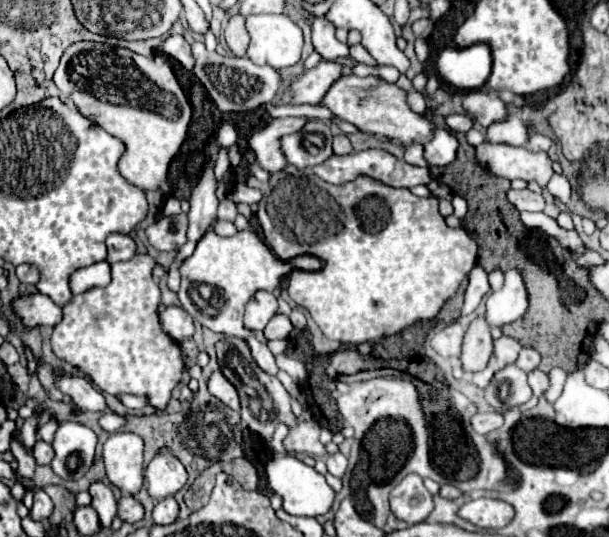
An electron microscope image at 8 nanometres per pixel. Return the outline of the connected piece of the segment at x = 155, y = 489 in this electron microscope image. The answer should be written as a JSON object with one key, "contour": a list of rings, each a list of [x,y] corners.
{"contour":[[[162,447],[146,467],[146,489],[156,501],[174,495],[186,483],[186,479],[188,473],[184,465],[166,447]]]}

